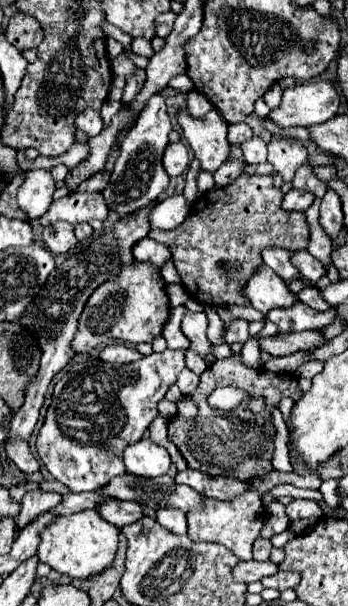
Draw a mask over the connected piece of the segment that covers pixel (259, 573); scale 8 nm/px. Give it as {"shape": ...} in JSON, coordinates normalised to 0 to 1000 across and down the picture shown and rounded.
{"shape":[[[716,924],[716,927],[687,927],[675,937],[670,937],[670,954],[681,960],[733,960],[733,957],[750,957],[761,950],[779,950],[790,947],[802,937],[796,931],[784,931],[779,924],[767,927],[733,927],[733,924]]]}

